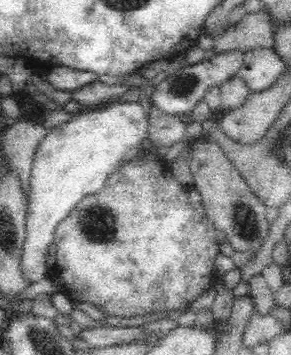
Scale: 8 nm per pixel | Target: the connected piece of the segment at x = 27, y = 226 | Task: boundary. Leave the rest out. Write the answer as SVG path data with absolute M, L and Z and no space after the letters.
M138 102L116 103L107 108L95 107L87 113L75 116L68 122L48 130L48 133L37 145L31 163L30 177L28 177L28 191L25 199L25 220L23 223L24 243L18 255L18 272L26 286L40 282L48 273L48 250L54 244L56 226L60 223L72 207L84 194L91 194L102 189L106 178L134 154L138 154L138 147L142 139L146 139L149 130L149 120Z

